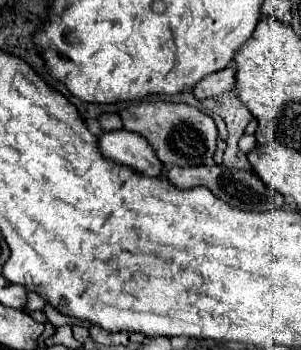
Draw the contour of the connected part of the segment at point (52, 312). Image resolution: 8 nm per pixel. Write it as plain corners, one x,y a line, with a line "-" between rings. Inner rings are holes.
45,303
45,307
43,307
43,315
47,317
47,321
51,321
55,327
61,327
61,325
77,325
77,323
81,323
83,327
87,325
91,325
91,323
87,323
87,321
81,321
81,319
75,319
75,317
67,317
67,315
61,315
51,303

